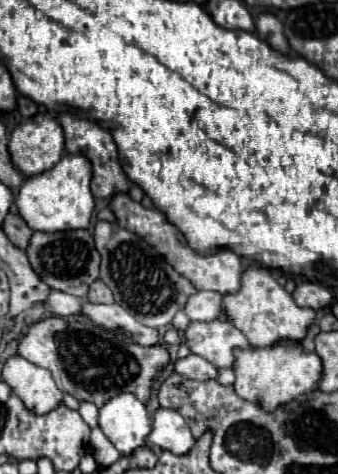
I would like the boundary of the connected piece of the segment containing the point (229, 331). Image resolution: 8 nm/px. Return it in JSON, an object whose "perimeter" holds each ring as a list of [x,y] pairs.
{"perimeter":[[[228,321],[190,323],[186,329],[186,345],[194,355],[208,359],[218,369],[234,367],[234,349],[252,349],[246,335]]]}

